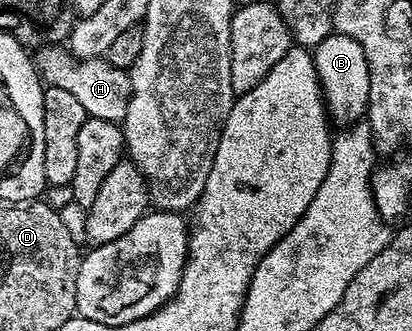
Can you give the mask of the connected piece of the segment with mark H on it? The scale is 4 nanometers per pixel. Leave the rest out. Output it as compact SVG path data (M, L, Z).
M62 45L43 46L36 55L36 65L47 86L62 87L78 98L83 104L87 116L123 122L126 118L127 105L130 102L131 83L129 74L120 68L112 67L105 58L94 57L92 60L78 61Z

